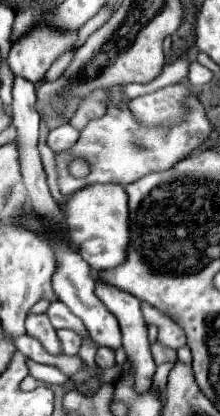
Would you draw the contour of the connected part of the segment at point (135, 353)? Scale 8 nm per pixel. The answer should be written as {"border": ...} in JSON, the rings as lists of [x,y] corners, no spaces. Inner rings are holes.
{"border":[[[97,282],[97,288],[95,288],[97,296],[101,298],[101,302],[107,306],[107,310],[119,320],[119,328],[121,328],[121,334],[123,334],[123,348],[125,348],[125,354],[127,354],[127,360],[129,360],[129,366],[133,370],[133,388],[135,392],[139,394],[145,394],[149,388],[151,388],[151,378],[155,374],[155,362],[151,358],[151,352],[149,352],[149,342],[147,342],[147,324],[143,320],[143,312],[141,312],[141,302],[127,294],[127,292],[121,292],[113,286],[107,286],[107,284],[101,284]]]}

